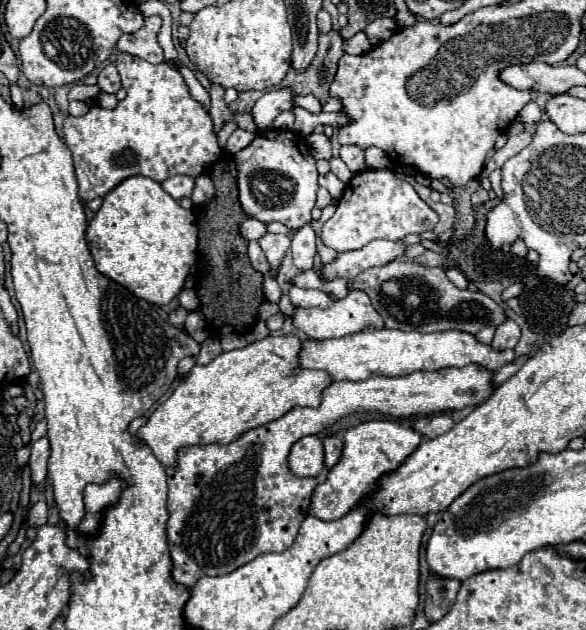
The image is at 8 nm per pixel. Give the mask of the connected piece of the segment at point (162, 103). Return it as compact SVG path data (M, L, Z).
M118 53L116 59L126 99L114 109L92 107L82 117L66 117L64 143L72 151L80 199L104 197L128 177L144 175L158 183L172 175L198 177L222 153L210 113L198 103L174 67L152 65L136 55Z

